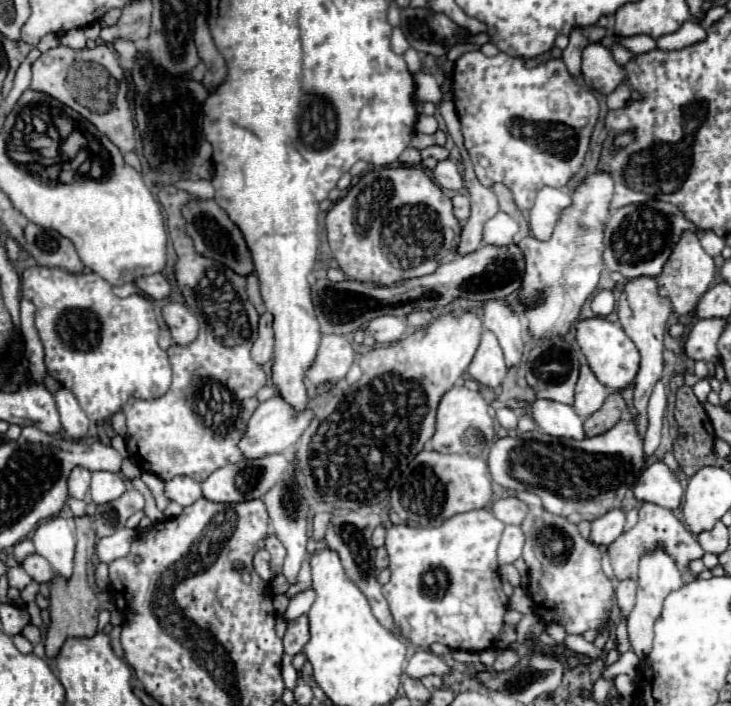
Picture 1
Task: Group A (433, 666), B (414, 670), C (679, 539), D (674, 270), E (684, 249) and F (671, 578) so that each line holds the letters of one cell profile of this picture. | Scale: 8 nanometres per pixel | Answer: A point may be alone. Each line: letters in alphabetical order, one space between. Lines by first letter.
A B
C
D E
F

